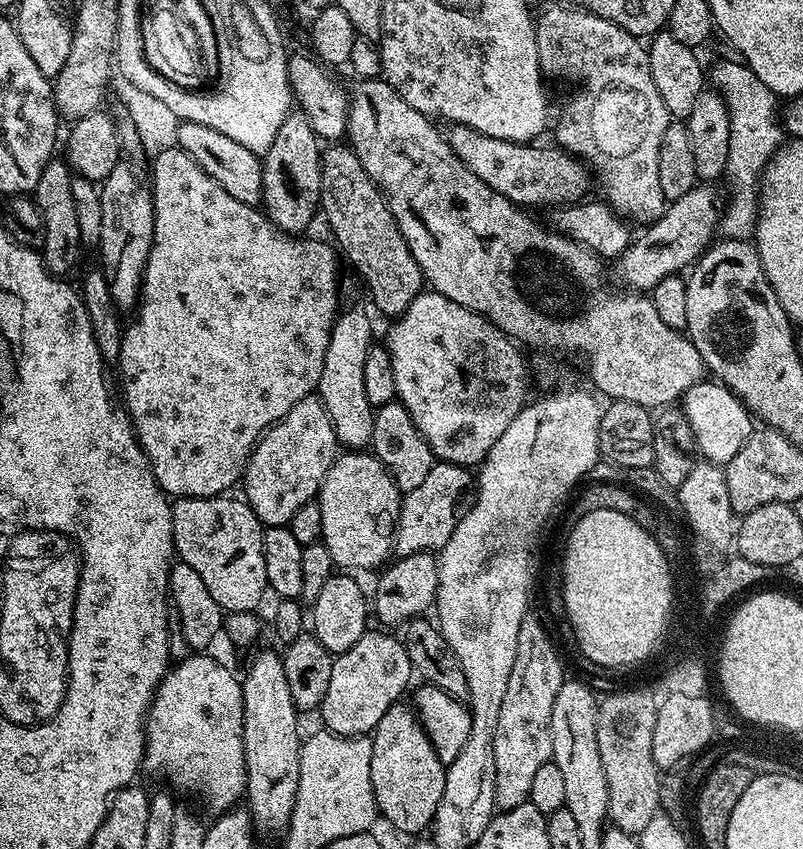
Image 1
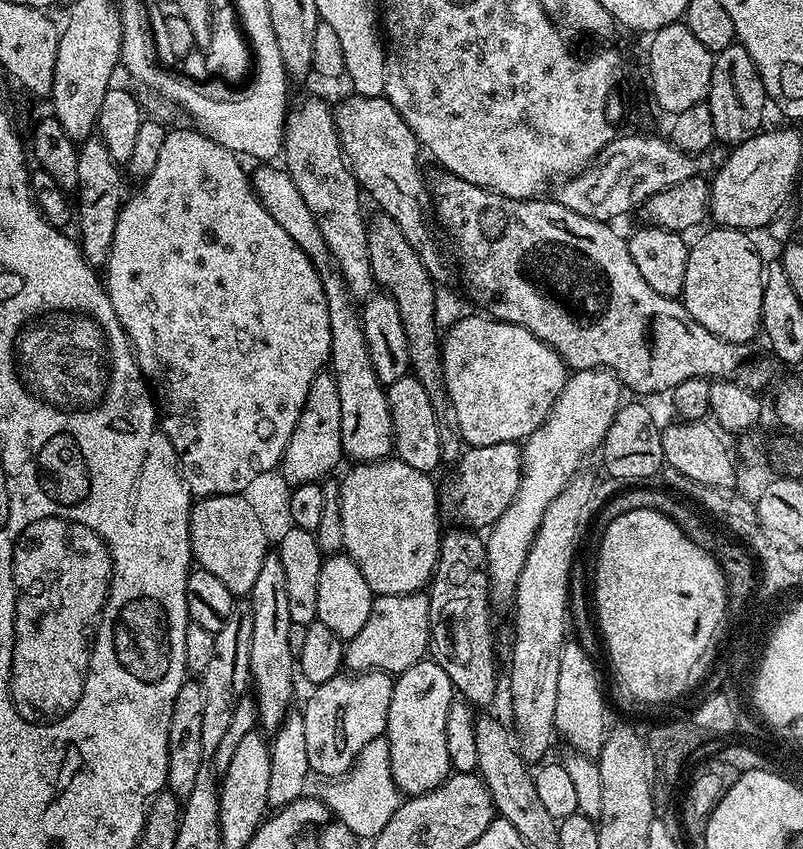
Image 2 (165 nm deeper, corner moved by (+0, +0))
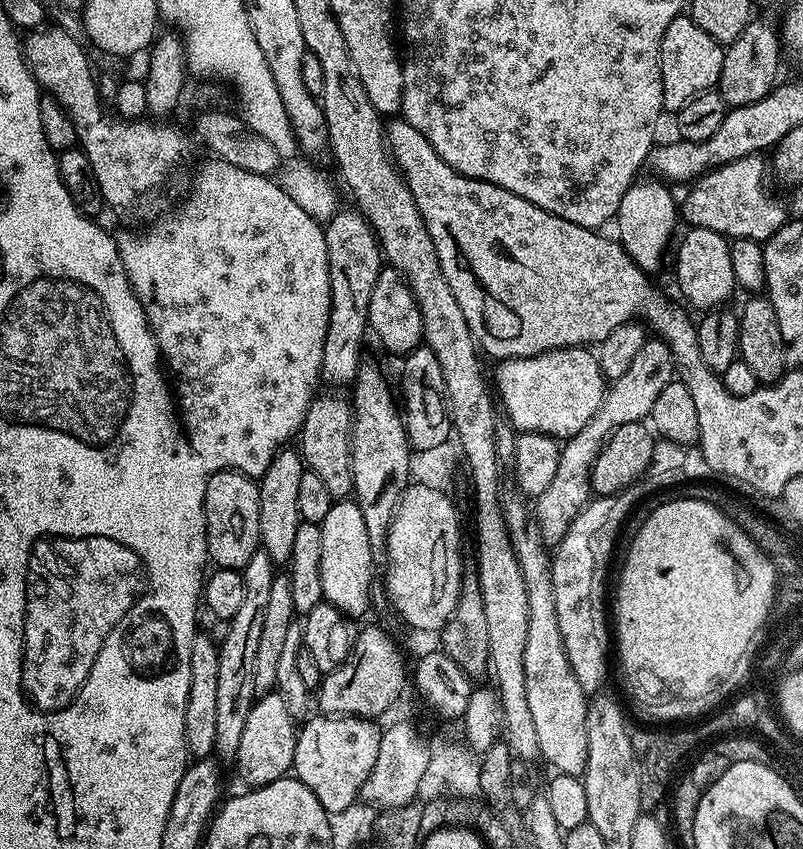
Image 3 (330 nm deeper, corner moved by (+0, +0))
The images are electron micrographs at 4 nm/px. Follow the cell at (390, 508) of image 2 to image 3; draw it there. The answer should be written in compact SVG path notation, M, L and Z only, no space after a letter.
M409 483L388 527L386 541L388 569L384 572L384 588L388 591L388 600L410 627L432 634L439 633L448 621L460 593L460 524L456 521L456 508L448 496L438 489Z

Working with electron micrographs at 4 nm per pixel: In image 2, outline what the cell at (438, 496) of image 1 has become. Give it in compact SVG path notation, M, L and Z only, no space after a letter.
M519 443L495 444L494 446L478 446L477 448L468 446L460 453L459 460L455 461L452 473L448 476L448 481L438 488L438 508L443 519L456 526L467 525L472 530L484 530L495 524L497 518L510 506L510 502L516 497L516 491L520 485L520 454L522 448Z

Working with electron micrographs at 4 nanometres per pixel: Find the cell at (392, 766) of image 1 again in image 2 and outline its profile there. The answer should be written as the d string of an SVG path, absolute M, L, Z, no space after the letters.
M431 658L419 660L395 677L384 736L390 746L390 774L405 797L433 791L450 775L450 754L446 750L446 714L450 714L453 699L450 677Z

